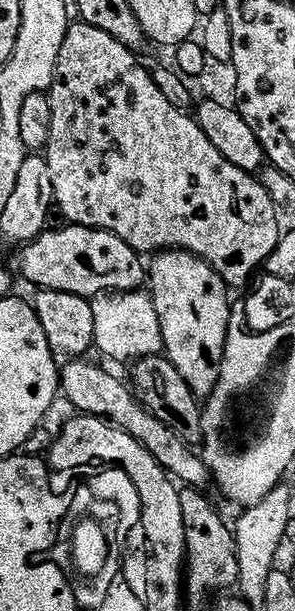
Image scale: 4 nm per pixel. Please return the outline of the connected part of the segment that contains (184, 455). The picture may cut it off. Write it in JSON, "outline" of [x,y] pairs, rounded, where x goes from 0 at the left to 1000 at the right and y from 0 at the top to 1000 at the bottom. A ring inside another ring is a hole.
{"outline":[[[224,591],[203,601],[203,640],[217,653],[224,646],[227,656],[254,666],[247,671],[281,679],[319,679],[329,686],[356,686],[383,699],[410,702],[431,720],[458,718],[515,750],[539,751],[553,768],[569,776],[593,777],[607,792],[641,794],[658,800],[698,800],[698,795],[708,799],[719,791],[712,769],[688,756],[681,743],[661,733],[654,738],[607,707],[515,682],[424,625],[414,628],[380,609],[292,592],[305,591]]]}

